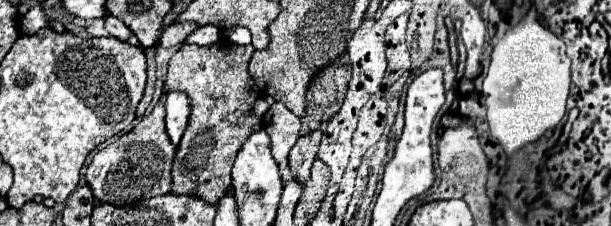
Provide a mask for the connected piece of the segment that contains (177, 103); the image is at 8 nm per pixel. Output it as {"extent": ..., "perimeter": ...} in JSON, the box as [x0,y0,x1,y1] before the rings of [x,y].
{"extent":[165,93,189,145],"perimeter":[[[167,93],[167,101],[165,101],[165,127],[167,127],[167,135],[171,139],[173,145],[179,145],[179,139],[185,131],[187,119],[189,119],[189,99],[185,97],[185,93]]]}

